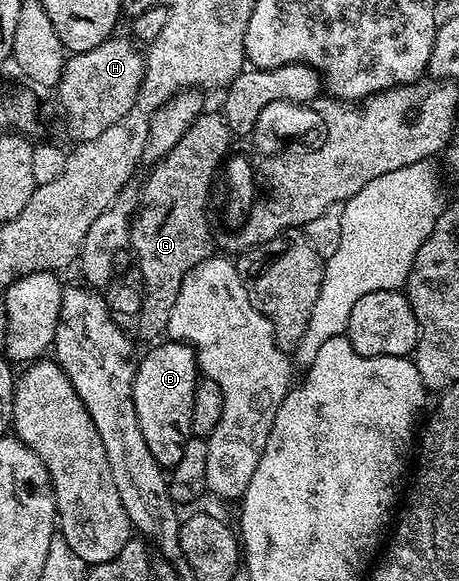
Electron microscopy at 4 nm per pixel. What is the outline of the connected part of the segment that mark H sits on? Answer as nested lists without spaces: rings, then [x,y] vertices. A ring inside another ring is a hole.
[[[109,37],[97,44],[97,48],[89,48],[89,52],[71,54],[66,59],[59,82],[53,87],[63,130],[72,138],[72,143],[88,142],[101,136],[101,132],[117,124],[137,100],[145,72],[145,54],[130,37],[119,37]]]

